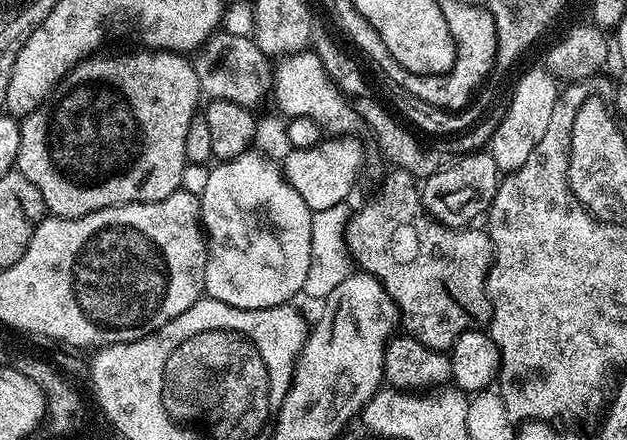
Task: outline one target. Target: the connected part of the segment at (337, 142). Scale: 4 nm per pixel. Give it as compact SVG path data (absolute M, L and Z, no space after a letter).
M327 137L322 140L316 147L309 149L291 149L288 155L281 162L281 172L283 178L287 180L289 185L293 185L293 189L297 189L297 194L301 196L301 201L305 201L305 205L309 205L311 212L317 212L321 209L333 209L333 205L344 202L345 197L355 187L355 178L359 175L361 161L363 159L363 151L357 140L352 137Z

